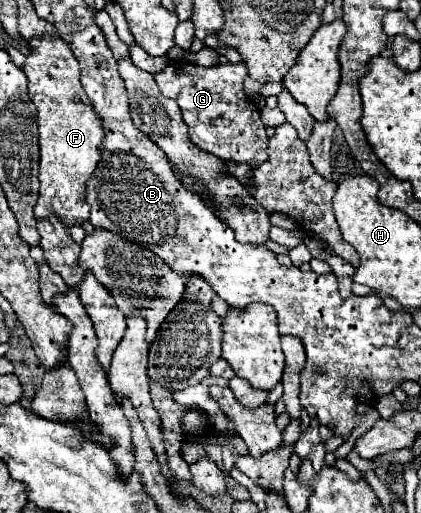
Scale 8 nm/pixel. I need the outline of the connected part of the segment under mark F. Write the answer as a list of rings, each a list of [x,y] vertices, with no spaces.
[[[44,35],[44,37],[32,37],[28,41],[30,55],[26,55],[26,61],[22,65],[22,71],[26,73],[30,81],[30,99],[34,101],[38,109],[38,133],[40,133],[40,197],[34,207],[34,217],[48,217],[56,215],[60,221],[64,221],[66,227],[80,225],[88,221],[90,205],[86,203],[86,181],[96,169],[100,161],[100,141],[104,131],[100,129],[100,119],[96,113],[92,113],[92,105],[88,105],[88,97],[80,85],[80,69],[76,67],[76,61],[72,57],[72,51],[58,35]]]

